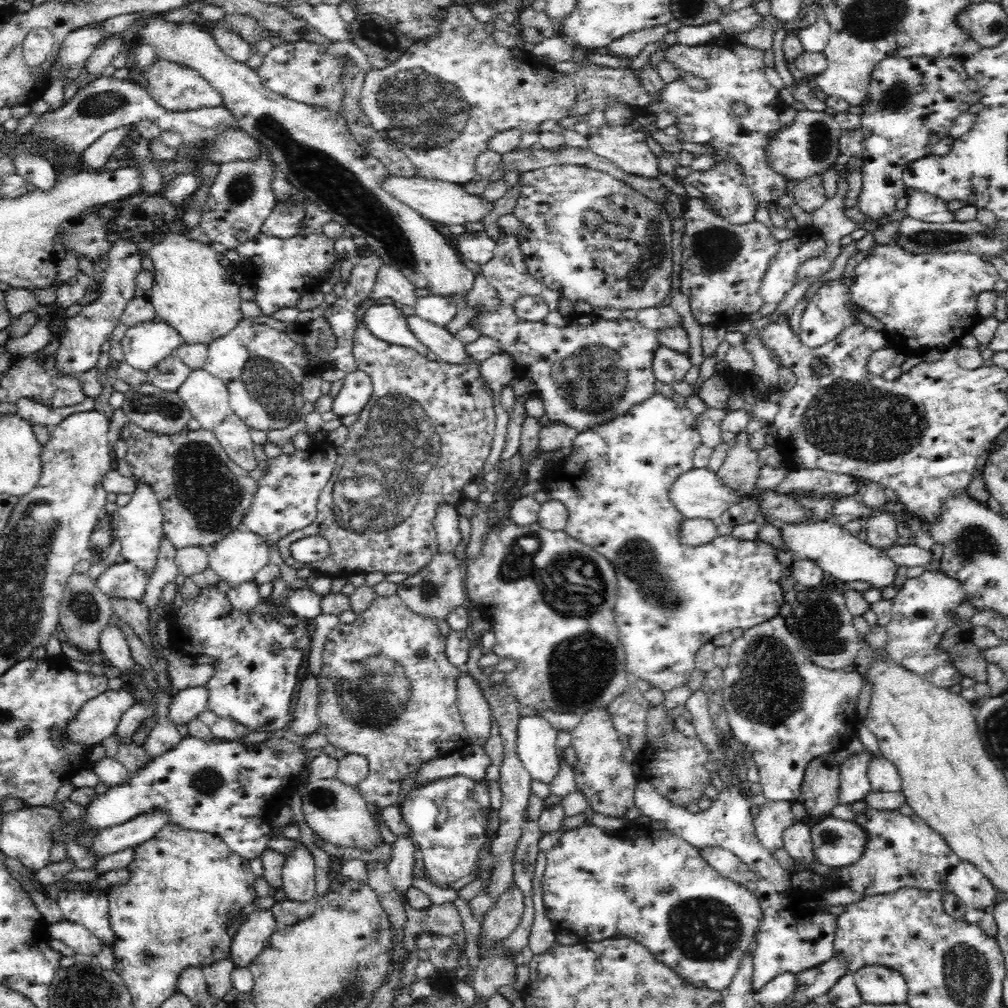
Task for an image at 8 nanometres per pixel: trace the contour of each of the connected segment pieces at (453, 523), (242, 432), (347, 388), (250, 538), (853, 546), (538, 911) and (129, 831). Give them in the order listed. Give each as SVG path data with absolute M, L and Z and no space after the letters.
M440 504L436 508L434 518L435 531L437 532L437 552L456 552L461 535L458 529L459 512L454 504Z
M234 414L228 415L213 430L216 438L222 443L232 462L235 462L245 471L258 468L254 457L254 442L252 441L251 429L244 421Z
M354 370L344 378L342 388L333 400L331 410L336 414L337 419L324 423L322 429L326 432L340 426L343 416L358 414L372 396L372 379L368 373L361 370Z
M236 529L226 534L220 542L214 546L208 546L209 567L220 577L220 580L227 582L230 588L244 582L255 582L255 576L269 563L268 543L255 532Z
M773 522L780 528L782 539L786 548L792 550L794 560L812 560L826 572L830 572L834 578L839 578L844 583L862 580L873 586L873 592L878 592L889 584L893 584L896 570L899 567L890 557L884 554L881 548L874 548L866 541L861 541L844 526L820 522Z
M538 852L536 856L536 866L534 867L534 877L532 878L532 896L535 908L534 920L528 938L527 946L534 954L544 954L556 941L557 933L554 926L545 915L543 887L541 880L547 863L546 853Z
M162 810L152 812L151 815L140 814L130 822L99 832L88 849L99 858L99 856L105 857L115 852L122 852L126 848L136 848L172 822L171 816Z

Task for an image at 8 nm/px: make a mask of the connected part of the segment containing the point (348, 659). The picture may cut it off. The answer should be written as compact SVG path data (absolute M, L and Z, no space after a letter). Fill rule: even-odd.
M394 593L392 596L378 596L376 600L370 604L368 610L360 612L356 616L356 620L351 623L339 622L334 629L332 629L328 635L324 644L322 652L322 668L320 675L317 676L318 691L319 691L319 708L318 717L321 724L318 728L318 734L326 735L326 739L330 745L334 745L336 749L343 750L346 754L360 754L364 756L369 763L369 775L361 780L358 784L358 791L366 806L368 806L369 812L373 815L373 818L379 824L380 814L382 814L383 808L390 805L398 805L402 800L400 798L400 784L404 777L414 770L420 769L423 765L426 765L430 760L435 760L441 757L446 757L452 753L457 753L462 750L464 746L469 744L469 736L466 731L461 713L458 709L458 678L460 678L460 667L455 667L448 660L446 655L446 643L444 642L444 636L440 634L440 630L436 625L436 622L431 618L420 616L415 612L412 612L406 605L403 604L402 599Z

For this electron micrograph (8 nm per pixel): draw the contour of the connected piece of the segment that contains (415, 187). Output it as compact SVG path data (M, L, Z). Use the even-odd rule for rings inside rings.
M390 174L390 176L386 176L380 182L380 185L388 193L392 193L392 196L400 200L402 204L406 204L409 208L416 210L423 218L446 228L452 225L465 225L468 222L479 222L495 206L492 201L484 201L480 197L470 196L468 192L464 191L464 187L459 184L442 180L418 177L406 178L404 176Z

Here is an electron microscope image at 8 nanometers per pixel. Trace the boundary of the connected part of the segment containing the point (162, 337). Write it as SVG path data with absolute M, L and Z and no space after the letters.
M156 318L128 327L121 340L124 360L132 368L144 372L173 355L182 344L182 337L177 330Z

